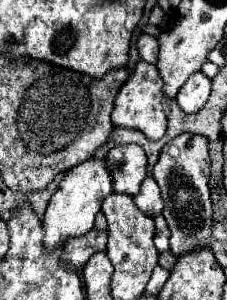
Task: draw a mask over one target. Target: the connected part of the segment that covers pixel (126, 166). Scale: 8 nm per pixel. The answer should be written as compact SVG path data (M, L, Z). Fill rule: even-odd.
M125 144L107 152L107 164L113 176L113 190L135 196L147 176L147 158L141 146Z

